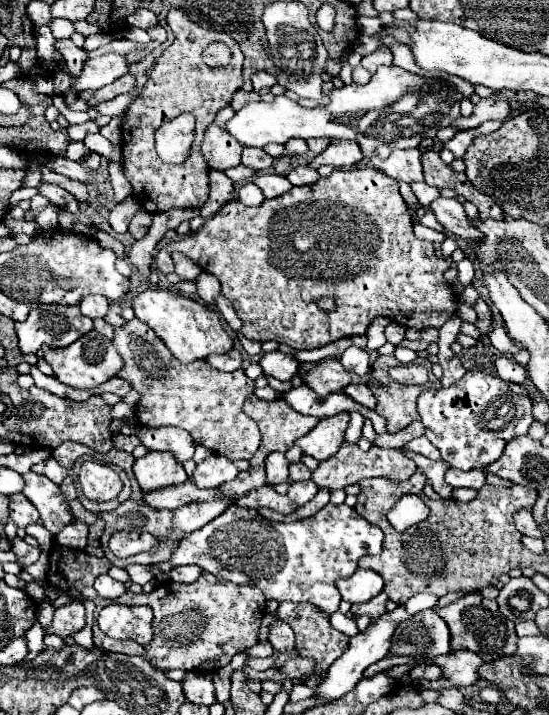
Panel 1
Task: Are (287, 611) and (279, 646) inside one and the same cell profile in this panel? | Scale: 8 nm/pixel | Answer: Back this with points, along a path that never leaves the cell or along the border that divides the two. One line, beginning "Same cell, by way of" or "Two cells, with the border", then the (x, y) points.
Two cells, with the border (277, 619), (283, 623), (287, 622), (288, 626), (294, 631), (296, 654)

